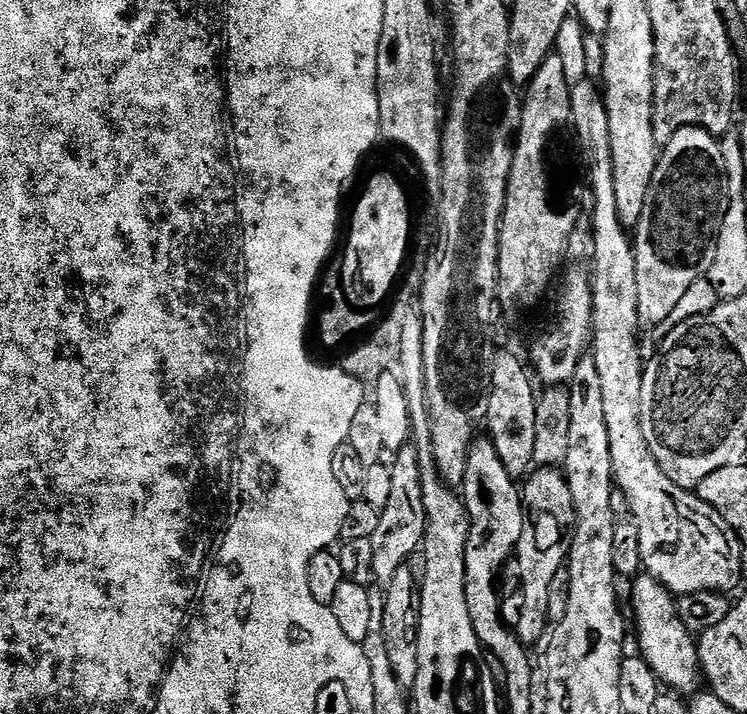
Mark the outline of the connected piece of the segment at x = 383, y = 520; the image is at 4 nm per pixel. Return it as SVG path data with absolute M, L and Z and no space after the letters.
M409 442L402 450L394 453L390 467L390 498L384 508L379 509L380 521L378 530L374 531L371 538L374 546L374 574L381 585L387 586L398 574L400 568L407 565L408 560L424 543L426 530L426 506L422 506L422 478L418 466L416 445Z

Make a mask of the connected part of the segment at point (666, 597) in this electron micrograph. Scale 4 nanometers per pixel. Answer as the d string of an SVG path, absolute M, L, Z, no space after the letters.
M647 574L637 575L631 584L632 616L636 619L636 636L640 639L639 655L643 656L650 670L654 670L661 685L668 687L669 684L672 687L669 689L676 694L695 693L702 684L700 650L697 637L686 630L686 626L682 626L682 618L678 618L677 597Z

